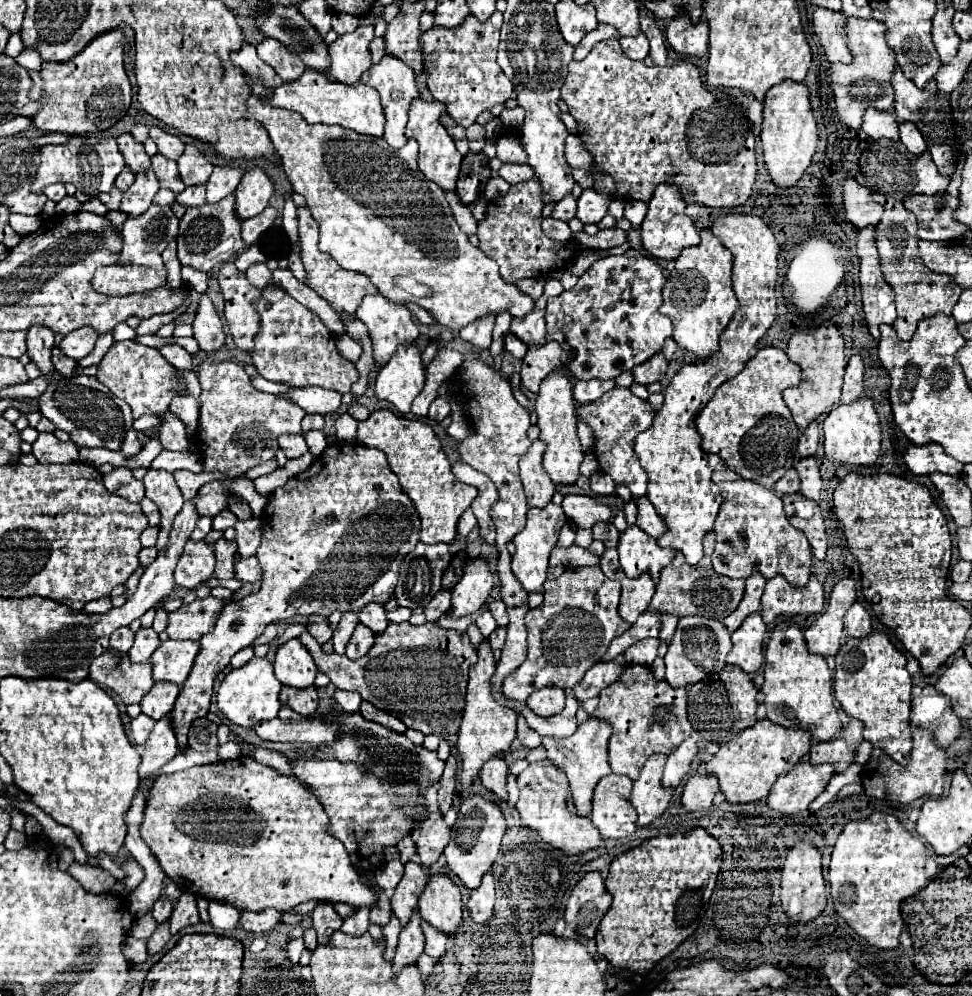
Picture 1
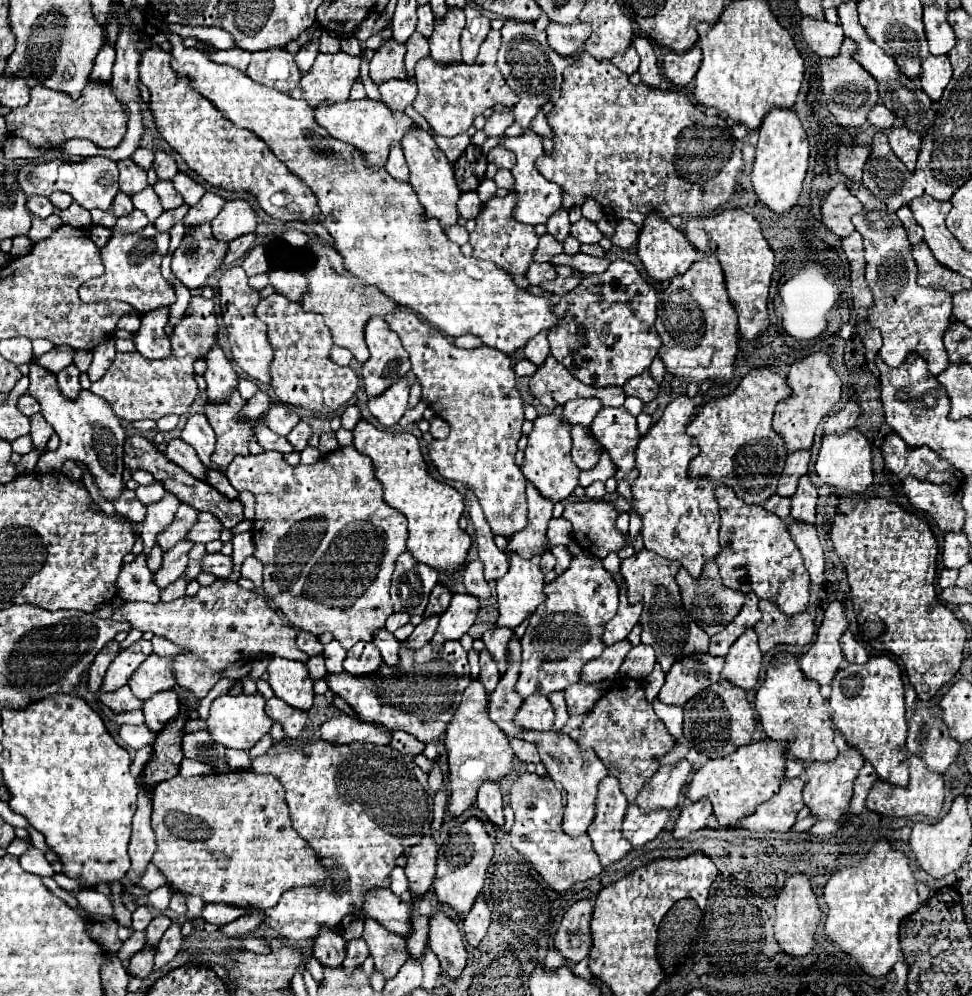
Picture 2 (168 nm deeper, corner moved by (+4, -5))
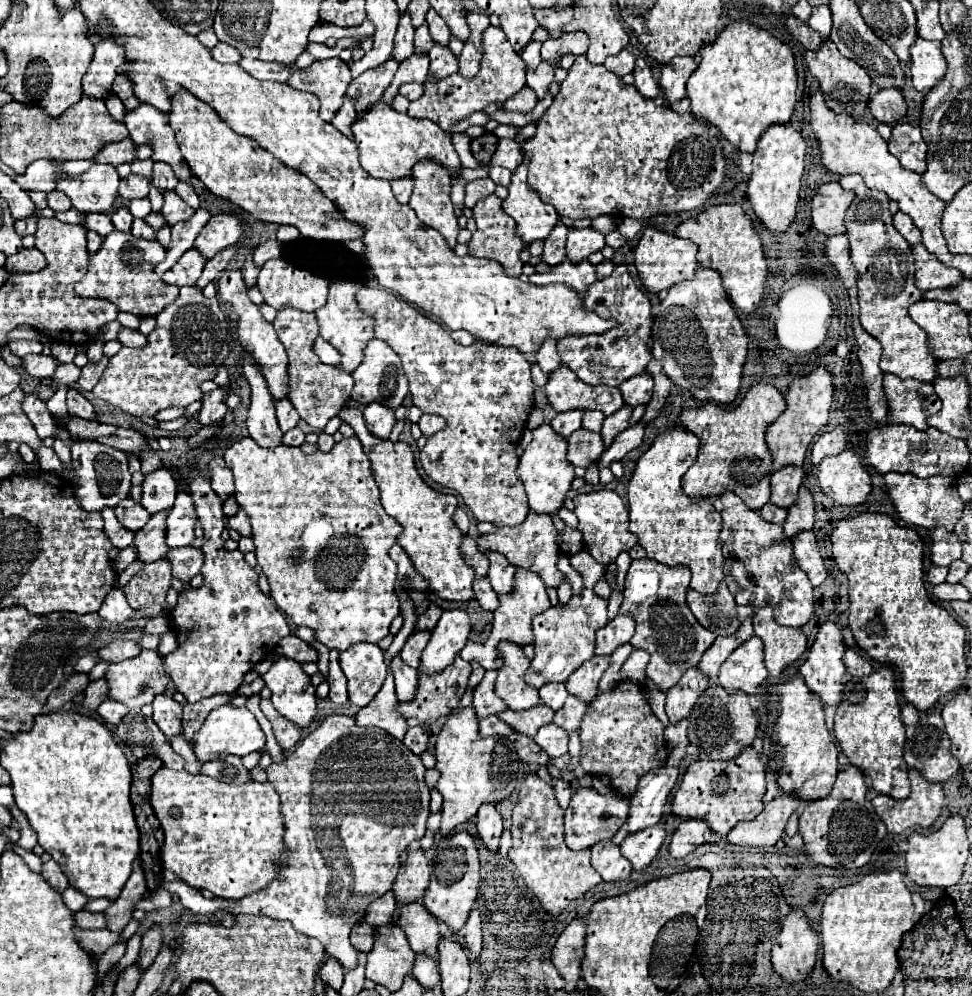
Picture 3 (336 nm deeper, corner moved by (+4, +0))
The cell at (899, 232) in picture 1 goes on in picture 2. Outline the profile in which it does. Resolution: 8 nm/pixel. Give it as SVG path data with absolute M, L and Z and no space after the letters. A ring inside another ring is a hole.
M862 184L850 186L850 192L864 206L862 214L852 216L852 224L864 240L866 282L874 296L874 304L868 310L868 322L882 334L884 346L880 350L880 358L886 360L890 368L898 368L910 354L918 354L928 362L928 372L938 376L948 368L948 354L942 338L952 316L952 296L948 292L928 290L916 284L916 264L910 254L906 230L898 224L898 216L888 212L886 204L872 196Z

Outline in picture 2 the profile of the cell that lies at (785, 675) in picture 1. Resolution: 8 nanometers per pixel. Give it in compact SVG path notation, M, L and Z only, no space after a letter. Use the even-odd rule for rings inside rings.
M784 658L786 662L770 666L766 672L766 680L756 692L756 712L760 724L770 740L786 742L786 756L800 760L804 764L812 762L830 762L838 756L838 748L834 744L834 728L830 720L830 710L826 708L826 700L820 694L820 686L814 680L806 680L800 670L798 658Z

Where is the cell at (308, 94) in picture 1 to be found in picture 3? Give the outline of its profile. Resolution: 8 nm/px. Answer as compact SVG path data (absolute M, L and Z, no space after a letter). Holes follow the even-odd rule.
M384 101L374 103L374 107L370 107L370 111L356 117L354 123L350 125L350 129L352 129L354 141L360 151L362 167L364 167L364 171L368 171L374 177L398 179L404 175L412 175L412 165L420 159L436 159L448 171L460 169L460 159L454 151L450 133L442 131L430 119L414 119L406 113L402 115Z

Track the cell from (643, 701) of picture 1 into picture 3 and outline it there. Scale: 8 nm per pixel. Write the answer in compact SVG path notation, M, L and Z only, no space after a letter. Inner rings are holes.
M620 681L612 691L602 693L588 703L588 711L580 725L580 767L590 775L608 775L612 787L626 797L632 797L638 779L656 767L666 765L668 747L664 741L664 725L652 713L640 685Z

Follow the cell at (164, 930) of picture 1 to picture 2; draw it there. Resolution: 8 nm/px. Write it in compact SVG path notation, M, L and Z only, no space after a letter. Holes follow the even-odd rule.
M144 948L138 954L134 954L130 958L128 974L138 976L138 978L146 978L152 972L152 962L154 962L152 958L154 958L154 948Z

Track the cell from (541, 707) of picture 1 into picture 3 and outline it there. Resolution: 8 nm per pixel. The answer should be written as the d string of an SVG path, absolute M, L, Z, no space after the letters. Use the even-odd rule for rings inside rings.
M538 703L534 705L534 709L526 709L526 711L512 711L512 709L506 709L498 715L502 721L506 721L508 725L512 725L518 733L524 733L524 735L530 735L534 737L538 733L540 727L552 723L552 717L554 717L554 711L550 707L546 707L546 703Z

